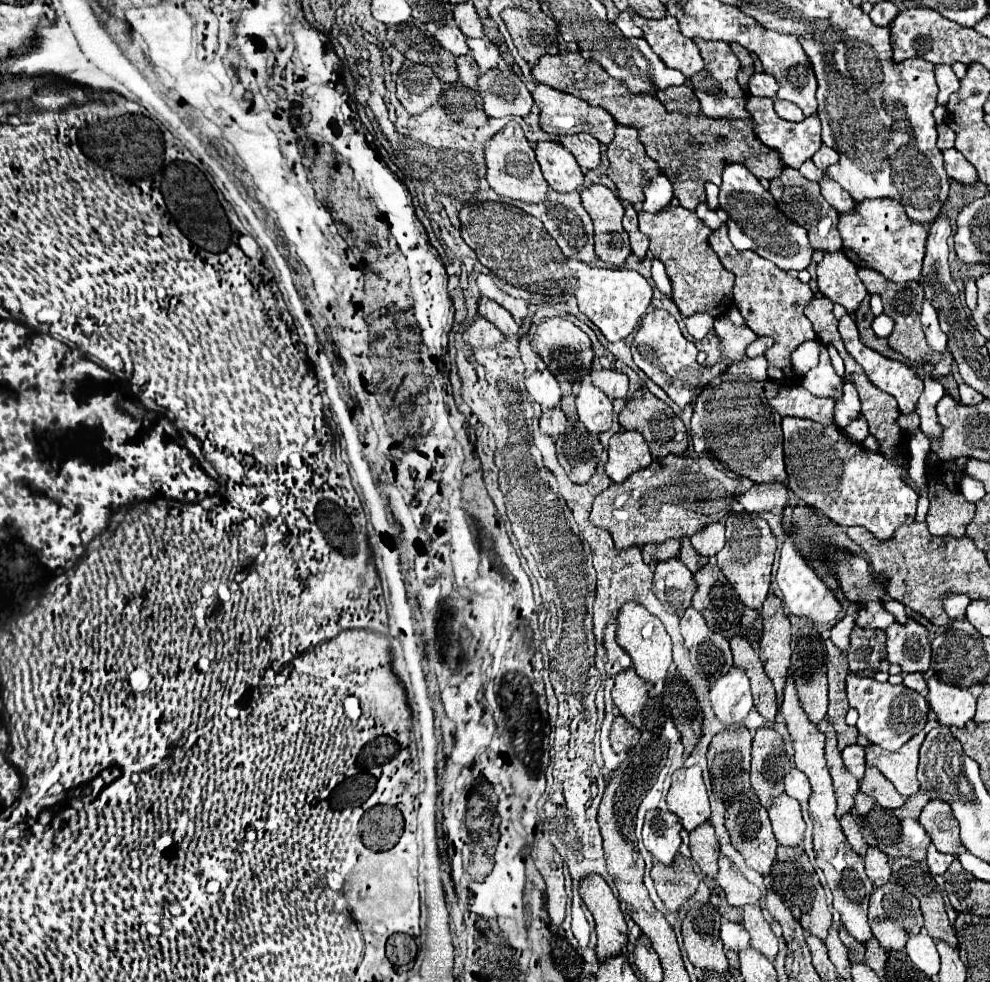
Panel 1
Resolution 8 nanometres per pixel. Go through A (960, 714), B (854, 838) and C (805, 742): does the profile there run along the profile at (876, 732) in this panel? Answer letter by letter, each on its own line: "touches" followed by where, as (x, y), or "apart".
A: touches (928, 704)
B: apart
C: apart

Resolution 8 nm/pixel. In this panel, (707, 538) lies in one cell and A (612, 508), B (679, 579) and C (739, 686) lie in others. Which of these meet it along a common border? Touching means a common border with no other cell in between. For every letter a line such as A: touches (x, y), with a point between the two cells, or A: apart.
A: touches (703, 527)
B: apart
C: apart

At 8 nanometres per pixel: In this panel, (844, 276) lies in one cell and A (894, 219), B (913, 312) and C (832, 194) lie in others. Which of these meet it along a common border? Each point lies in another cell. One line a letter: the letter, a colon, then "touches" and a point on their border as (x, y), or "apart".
A: touches (849, 259)
B: touches (861, 281)
C: apart

